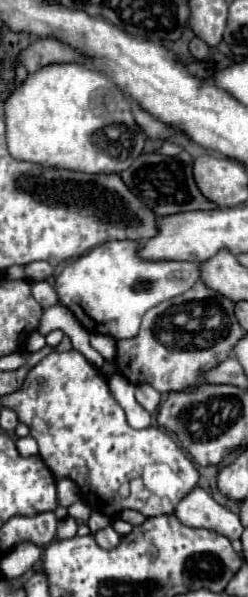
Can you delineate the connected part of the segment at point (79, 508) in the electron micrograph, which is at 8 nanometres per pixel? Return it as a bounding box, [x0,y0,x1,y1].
[68,501,90,521]

